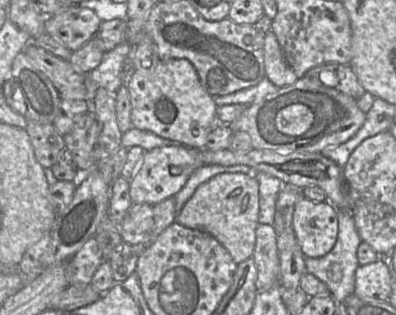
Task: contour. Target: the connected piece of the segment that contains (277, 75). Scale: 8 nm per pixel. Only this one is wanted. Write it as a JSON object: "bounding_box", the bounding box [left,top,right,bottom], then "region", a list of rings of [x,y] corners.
{"bounding_box":[264,30,298,88],"region":[[[269,30],[264,37],[265,76],[278,88],[292,85],[298,78],[286,63],[275,34]]]}

